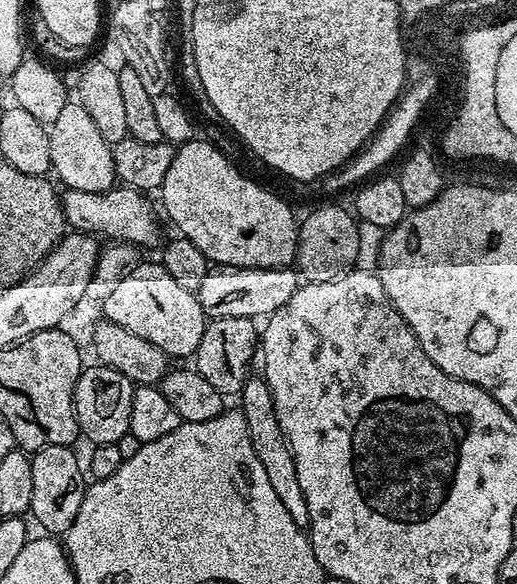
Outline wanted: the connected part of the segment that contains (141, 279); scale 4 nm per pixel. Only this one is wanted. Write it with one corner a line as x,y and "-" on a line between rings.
141,261
134,267
106,296
102,304
103,317
114,324
122,324
134,336
142,336
142,340
150,340
154,348
162,348
169,359
191,359
198,348
198,340
202,340
202,332
206,325
204,309
199,297
193,291
182,288
170,277
170,272
159,261

